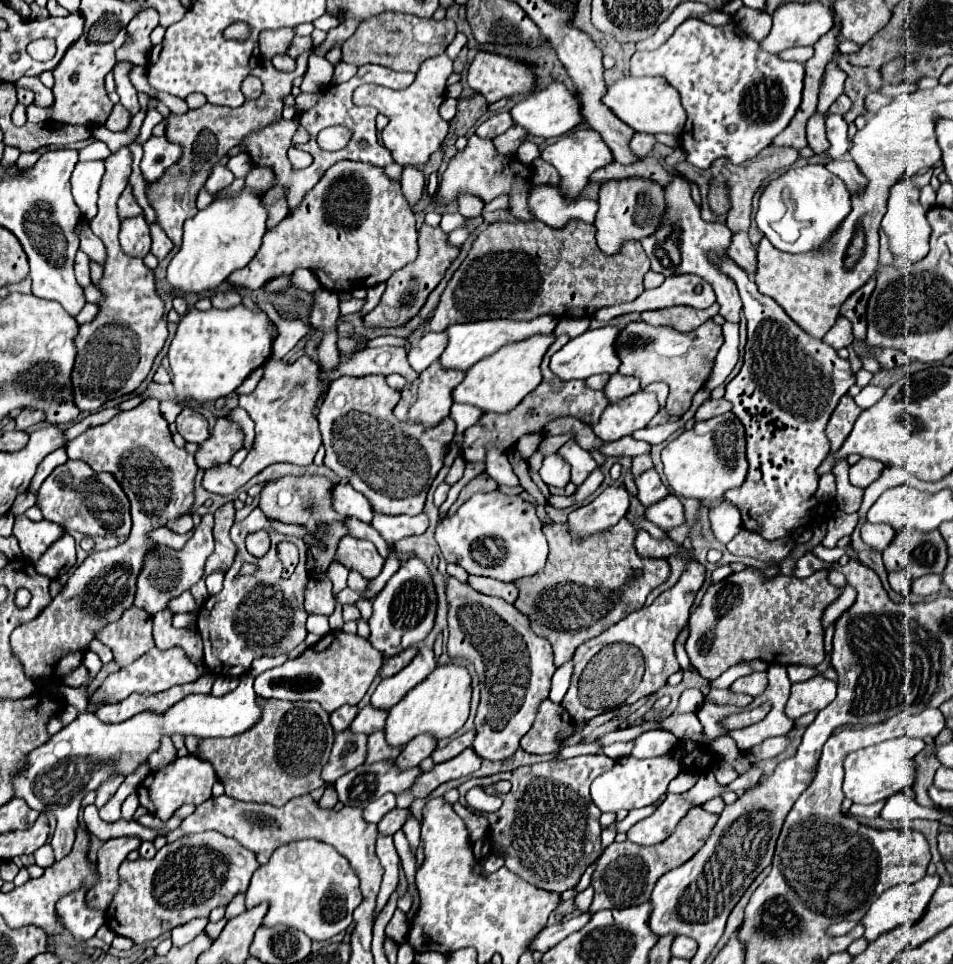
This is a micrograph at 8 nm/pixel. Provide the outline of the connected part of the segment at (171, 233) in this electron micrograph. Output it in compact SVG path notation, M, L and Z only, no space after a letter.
M310 51L298 55L296 69L290 73L276 71L270 60L262 59L250 74L262 79L264 93L256 101L246 101L238 109L206 103L198 109L184 113L184 115L170 113L164 119L166 121L166 139L172 143L180 143L184 147L184 155L182 155L182 161L178 161L178 165L174 165L174 169L170 169L170 173L162 181L158 181L158 185L148 187L148 201L156 209L158 225L166 231L166 235L170 237L170 241L176 247L180 247L180 243L182 243L184 221L198 213L196 195L198 195L200 187L204 187L216 161L226 157L226 153L232 147L236 147L238 141L242 141L242 137L246 137L246 133L252 133L254 129L260 129L262 125L268 125L270 121L278 121L282 117L282 107L284 107L282 97L290 93L292 79L302 77L302 73L306 71L308 55L310 55Z

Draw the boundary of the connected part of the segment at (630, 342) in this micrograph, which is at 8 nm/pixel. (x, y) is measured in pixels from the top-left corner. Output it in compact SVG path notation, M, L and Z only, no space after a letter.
M712 319L702 327L694 329L694 333L678 333L676 329L652 327L646 323L628 323L616 341L616 351L622 361L618 373L632 375L642 381L646 387L652 381L664 381L670 387L668 393L668 415L684 415L690 407L694 393L708 381L710 377L710 357L712 365L718 349L722 347L722 327L718 327Z

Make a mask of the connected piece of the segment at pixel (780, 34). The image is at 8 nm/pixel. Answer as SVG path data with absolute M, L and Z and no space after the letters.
M784 3L776 9L774 27L760 43L768 53L780 53L798 45L814 45L834 27L832 9L826 3Z

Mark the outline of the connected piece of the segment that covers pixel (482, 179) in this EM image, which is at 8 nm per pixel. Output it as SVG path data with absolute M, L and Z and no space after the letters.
M470 135L466 149L460 151L450 161L448 169L444 171L438 197L440 197L442 203L450 203L460 193L470 193L470 195L480 197L484 203L490 203L492 199L496 199L500 195L508 195L510 197L508 211L520 221L532 221L534 215L528 207L528 195L530 195L530 189L532 189L530 177L532 177L532 167L520 163L516 155L500 155L490 139Z

